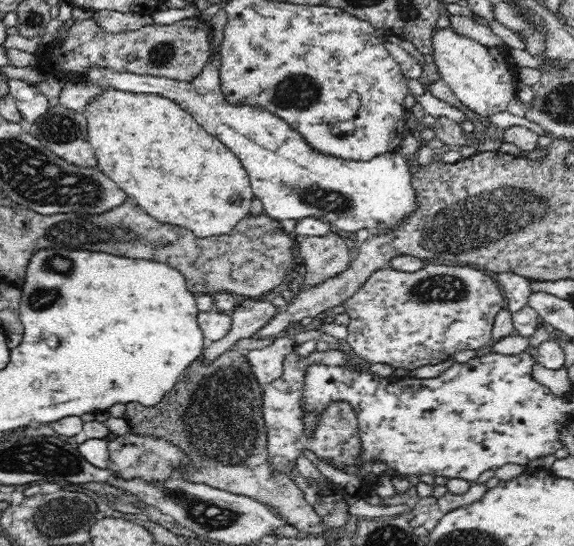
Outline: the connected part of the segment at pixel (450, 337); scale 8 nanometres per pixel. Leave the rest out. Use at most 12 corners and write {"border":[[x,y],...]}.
{"border":[[472,266],[375,271],[347,342],[416,369],[492,343],[501,287]]}

